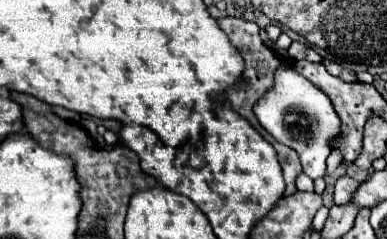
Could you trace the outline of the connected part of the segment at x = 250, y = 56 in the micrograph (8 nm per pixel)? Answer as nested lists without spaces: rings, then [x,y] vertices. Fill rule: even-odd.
[[[223,16],[217,20],[221,30],[229,36],[229,40],[233,42],[233,46],[241,52],[243,60],[245,60],[245,76],[243,76],[243,84],[229,90],[227,92],[227,100],[231,104],[231,108],[243,116],[257,132],[261,132],[263,128],[259,126],[255,114],[253,114],[253,104],[273,86],[273,72],[277,70],[277,54],[271,54],[269,48],[263,46],[263,40],[259,38],[259,26],[255,22],[249,22],[249,20],[243,20],[243,18],[237,18],[237,16]]]

